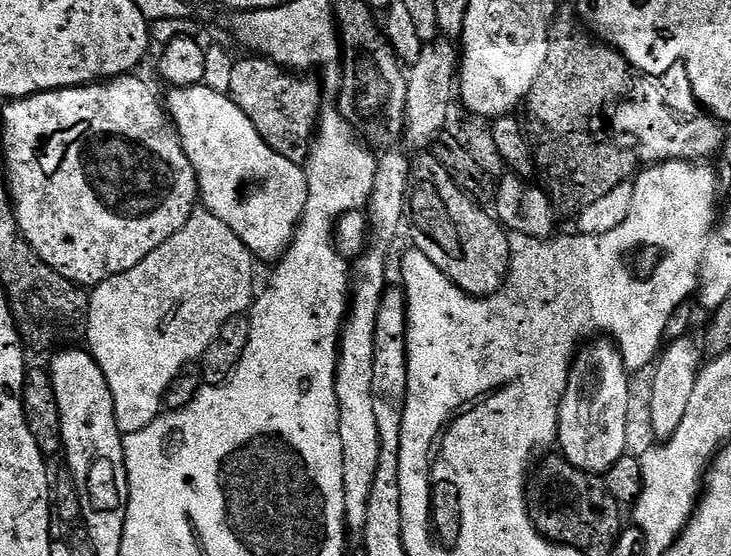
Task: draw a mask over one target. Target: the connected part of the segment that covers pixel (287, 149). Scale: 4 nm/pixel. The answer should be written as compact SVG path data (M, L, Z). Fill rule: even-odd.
M237 59L231 71L227 95L240 107L242 114L254 122L254 130L278 154L297 162L307 161L320 123L320 88L308 74L297 74L272 60Z

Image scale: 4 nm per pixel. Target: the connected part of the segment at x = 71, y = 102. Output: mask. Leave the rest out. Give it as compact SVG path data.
M140 74L113 76L107 82L82 84L78 88L55 88L49 92L35 92L33 96L21 96L7 101L4 108L4 160L8 173L8 191L16 209L16 221L20 233L26 242L62 278L71 284L95 286L111 276L122 274L126 270L134 270L142 258L146 258L166 238L178 234L182 226L198 208L198 189L196 186L196 171L190 166L190 158L186 158L184 143L176 133L176 125L168 115L165 105L156 97L156 92L140 77Z

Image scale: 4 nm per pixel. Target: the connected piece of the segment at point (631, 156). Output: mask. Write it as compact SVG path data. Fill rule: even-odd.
M560 14L553 20L546 66L542 66L542 74L538 74L526 101L526 132L535 145L534 160L536 156L556 212L565 212L569 218L579 216L586 206L610 194L614 186L629 183L638 172L636 156L630 149L607 144L600 140L603 130L592 129L596 124L592 116L602 115L607 104L615 105L631 93L628 91L632 88L634 69L621 52L605 44L572 16ZM580 84L588 84L588 100Z

